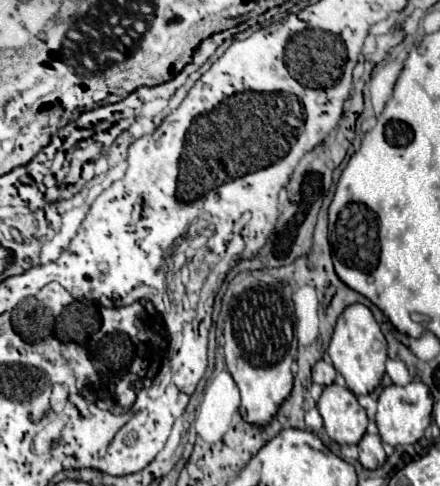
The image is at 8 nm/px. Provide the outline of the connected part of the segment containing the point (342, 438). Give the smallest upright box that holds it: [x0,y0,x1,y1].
[318,384,368,444]

